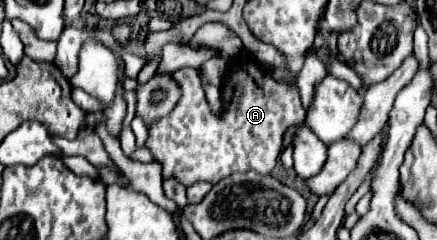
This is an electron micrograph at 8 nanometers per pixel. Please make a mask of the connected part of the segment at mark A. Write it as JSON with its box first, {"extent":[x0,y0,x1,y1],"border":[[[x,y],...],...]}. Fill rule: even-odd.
{"extent":[146,62,306,186],"border":[[[238,62],[230,66],[236,68],[232,80],[222,84],[222,118],[210,112],[200,88],[198,72],[194,68],[180,68],[172,76],[176,76],[176,82],[182,88],[182,98],[170,116],[150,128],[146,146],[152,150],[154,160],[164,166],[162,174],[178,178],[184,186],[194,184],[196,180],[216,184],[224,176],[248,170],[270,174],[282,152],[284,132],[306,116],[294,86],[290,88],[276,82],[268,72],[252,62]]]}

